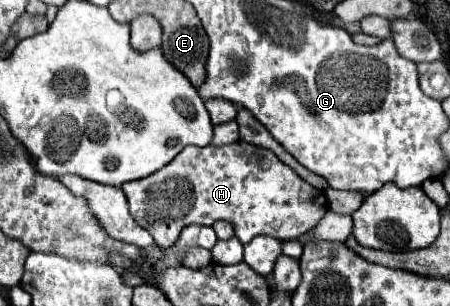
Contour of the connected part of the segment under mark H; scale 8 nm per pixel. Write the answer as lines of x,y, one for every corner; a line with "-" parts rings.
234,142
228,146
186,146
170,166
150,178
122,184
132,218
152,234
162,248
176,244
182,228
190,224
212,226
218,220
234,224
236,238
248,244
256,236
272,236
280,242
296,240
312,230
326,214
326,196
304,182
272,150

